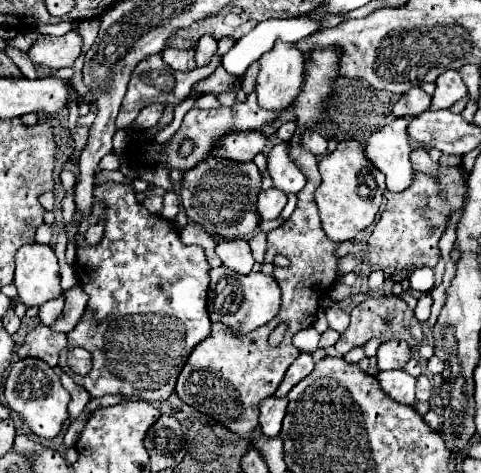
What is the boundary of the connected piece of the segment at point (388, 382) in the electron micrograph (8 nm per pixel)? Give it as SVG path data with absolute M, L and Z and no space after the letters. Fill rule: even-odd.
M378 372L378 382L382 390L394 398L400 404L414 406L414 388L416 388L416 378L410 376L408 372Z

